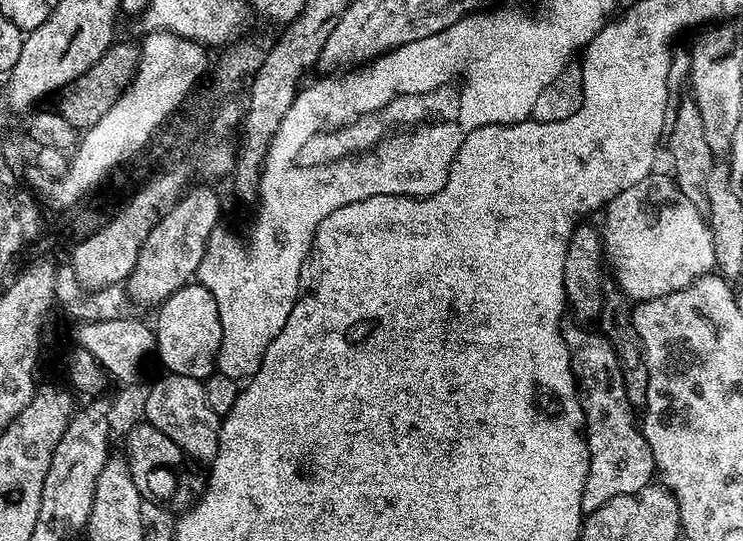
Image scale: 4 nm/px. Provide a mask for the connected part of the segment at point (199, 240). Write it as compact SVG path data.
M208 188L187 191L180 201L168 209L140 247L138 262L126 281L126 296L136 304L158 306L170 294L186 286L195 277L208 249L208 239L217 231L220 220L220 200Z

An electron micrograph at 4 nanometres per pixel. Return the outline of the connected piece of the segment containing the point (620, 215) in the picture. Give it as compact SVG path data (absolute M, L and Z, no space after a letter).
M653 174L634 182L630 190L622 190L608 205L608 217L602 223L602 243L606 249L610 268L620 280L640 280L640 300L653 300L674 294L690 286L698 278L709 275L716 268L712 225L706 219L701 205L691 201L676 185L671 175Z

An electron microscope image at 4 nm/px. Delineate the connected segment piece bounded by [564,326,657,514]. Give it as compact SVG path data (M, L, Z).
M570 326L564 328L572 372L576 375L580 402L584 405L584 431L588 441L588 477L582 494L585 514L598 510L610 502L610 498L642 490L653 483L657 475L654 454L638 427L637 413L626 394L626 382L622 378L616 348L607 336L596 332Z

